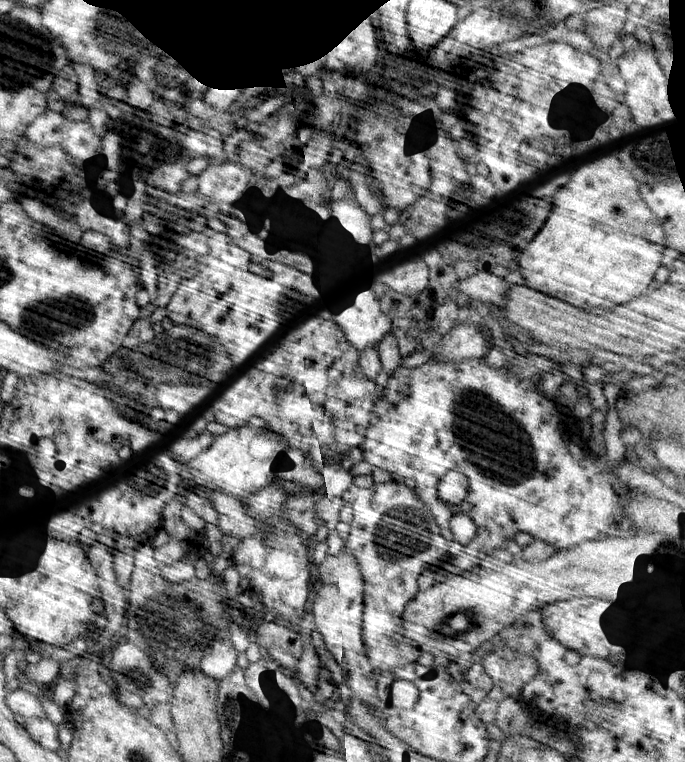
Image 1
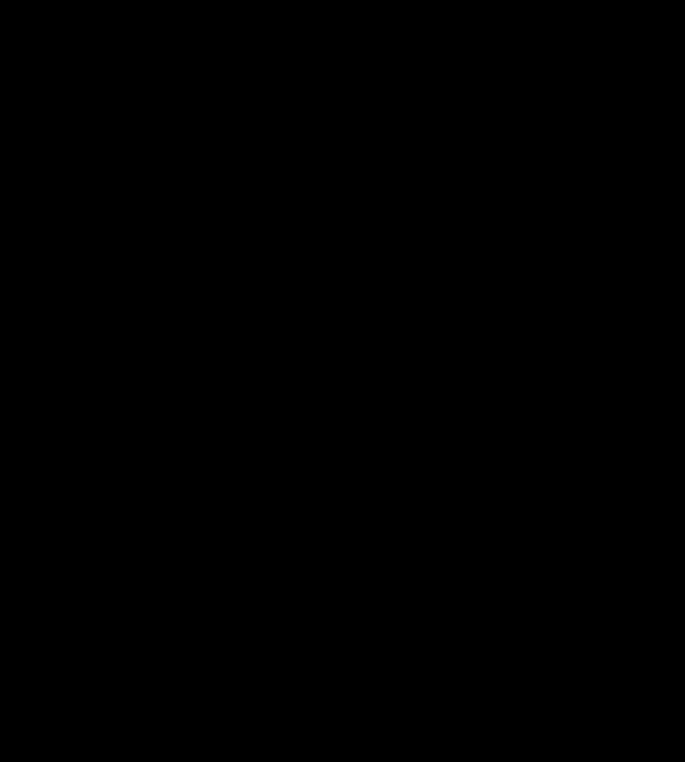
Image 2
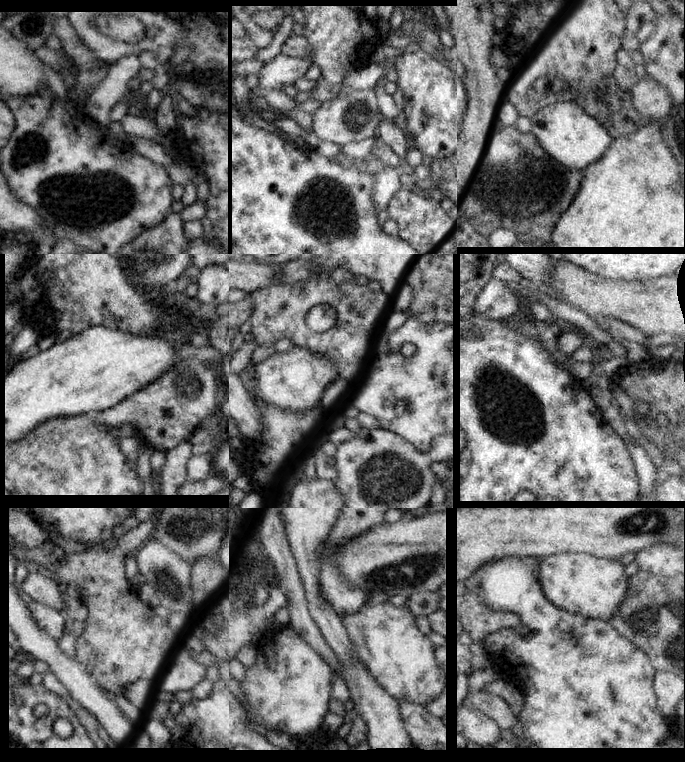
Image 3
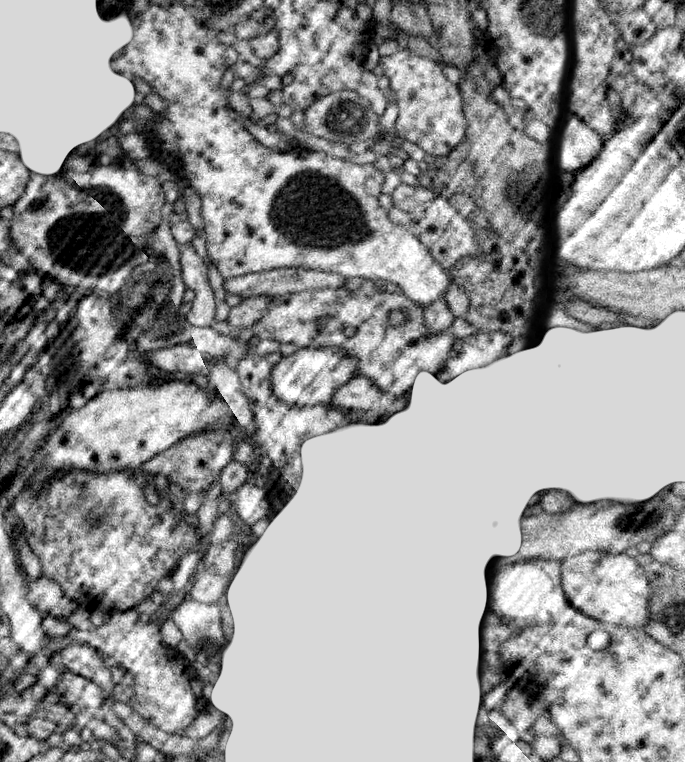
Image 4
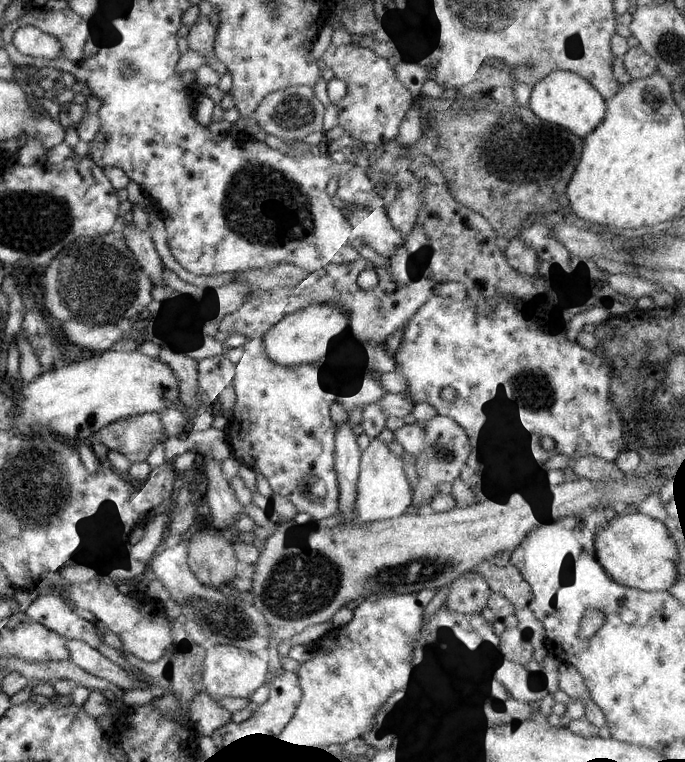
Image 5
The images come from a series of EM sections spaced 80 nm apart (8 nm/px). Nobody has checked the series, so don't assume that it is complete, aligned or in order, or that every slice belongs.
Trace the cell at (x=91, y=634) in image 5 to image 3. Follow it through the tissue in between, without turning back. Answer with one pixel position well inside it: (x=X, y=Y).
(x=44, y=590)

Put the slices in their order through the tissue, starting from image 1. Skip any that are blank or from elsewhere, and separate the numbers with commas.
1, 3, 4, 5

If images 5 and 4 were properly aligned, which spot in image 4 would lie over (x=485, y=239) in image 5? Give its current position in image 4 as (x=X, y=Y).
(x=526, y=282)

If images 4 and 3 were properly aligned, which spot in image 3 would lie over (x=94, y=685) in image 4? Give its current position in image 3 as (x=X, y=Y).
(x=53, y=619)

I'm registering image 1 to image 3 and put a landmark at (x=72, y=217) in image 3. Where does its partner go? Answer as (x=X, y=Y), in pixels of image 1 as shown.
(x=43, y=338)

